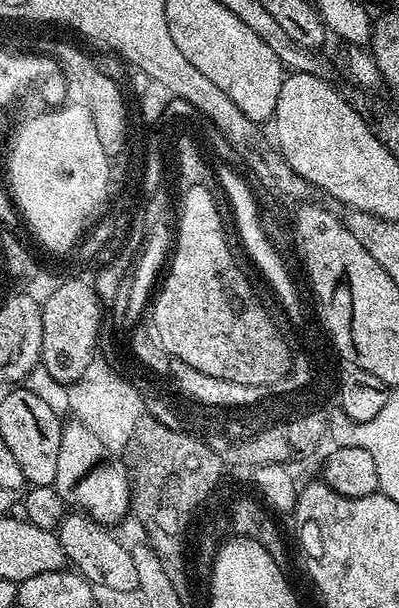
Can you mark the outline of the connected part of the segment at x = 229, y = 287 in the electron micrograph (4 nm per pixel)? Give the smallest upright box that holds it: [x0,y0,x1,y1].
[152,186,286,385]

